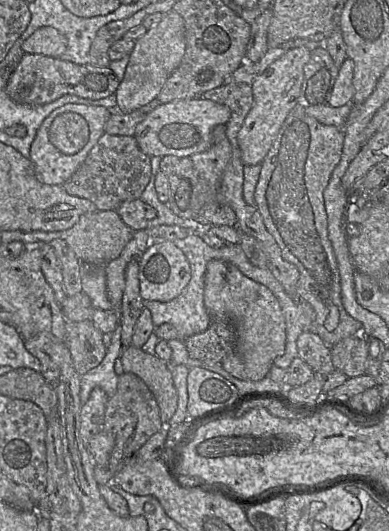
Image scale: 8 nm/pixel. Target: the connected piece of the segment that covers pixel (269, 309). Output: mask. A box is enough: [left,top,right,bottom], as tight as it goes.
[204,259,286,381]

